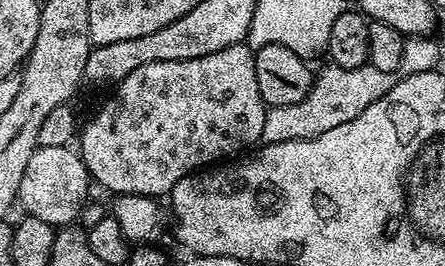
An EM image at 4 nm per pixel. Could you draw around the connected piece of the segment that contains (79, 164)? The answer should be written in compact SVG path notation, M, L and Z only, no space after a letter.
M46 146L45 148L37 147L34 154L30 154L30 162L26 162L26 174L22 174L22 186L20 187L20 195L18 197L19 207L24 207L23 210L27 215L33 216L34 218L42 218L42 222L51 224L53 228L59 230L65 226L71 225L72 220L80 212L80 207L84 204L84 199L88 196L88 184L90 185L90 175L88 173L87 167L83 162L83 158L80 155L79 151L72 146Z

